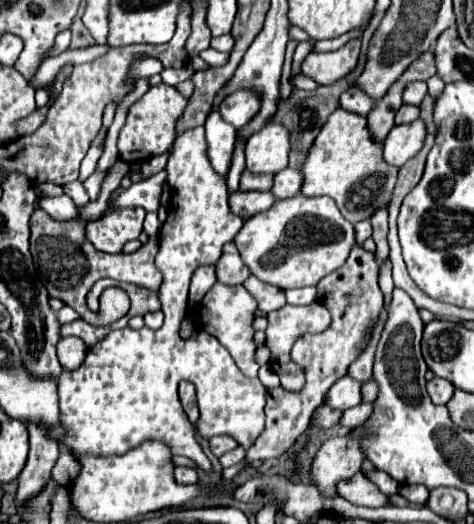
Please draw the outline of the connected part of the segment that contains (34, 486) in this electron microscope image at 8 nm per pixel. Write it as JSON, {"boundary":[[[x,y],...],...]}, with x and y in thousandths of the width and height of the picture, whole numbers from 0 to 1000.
{"boundary":[[[59,813],[63,824],[63,866],[51,897],[38,908],[38,943],[42,958],[76,947],[93,924],[105,916],[105,897],[118,885],[122,855],[118,844],[93,832],[97,824],[84,813]]]}

